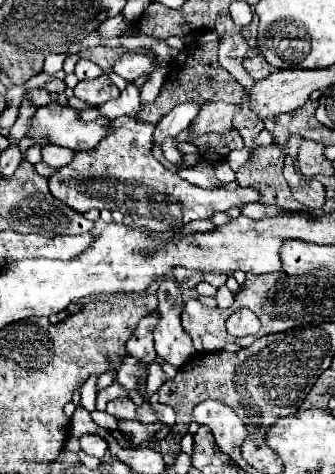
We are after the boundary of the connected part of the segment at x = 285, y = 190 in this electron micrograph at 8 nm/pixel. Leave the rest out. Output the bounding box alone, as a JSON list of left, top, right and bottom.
[237,144,301,209]

